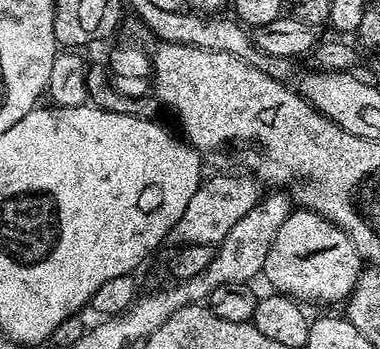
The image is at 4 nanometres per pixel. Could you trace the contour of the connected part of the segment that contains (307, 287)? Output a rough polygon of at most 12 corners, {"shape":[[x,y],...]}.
{"shape":[[297,209],[263,279],[291,299],[340,304],[363,260],[343,229]]}

